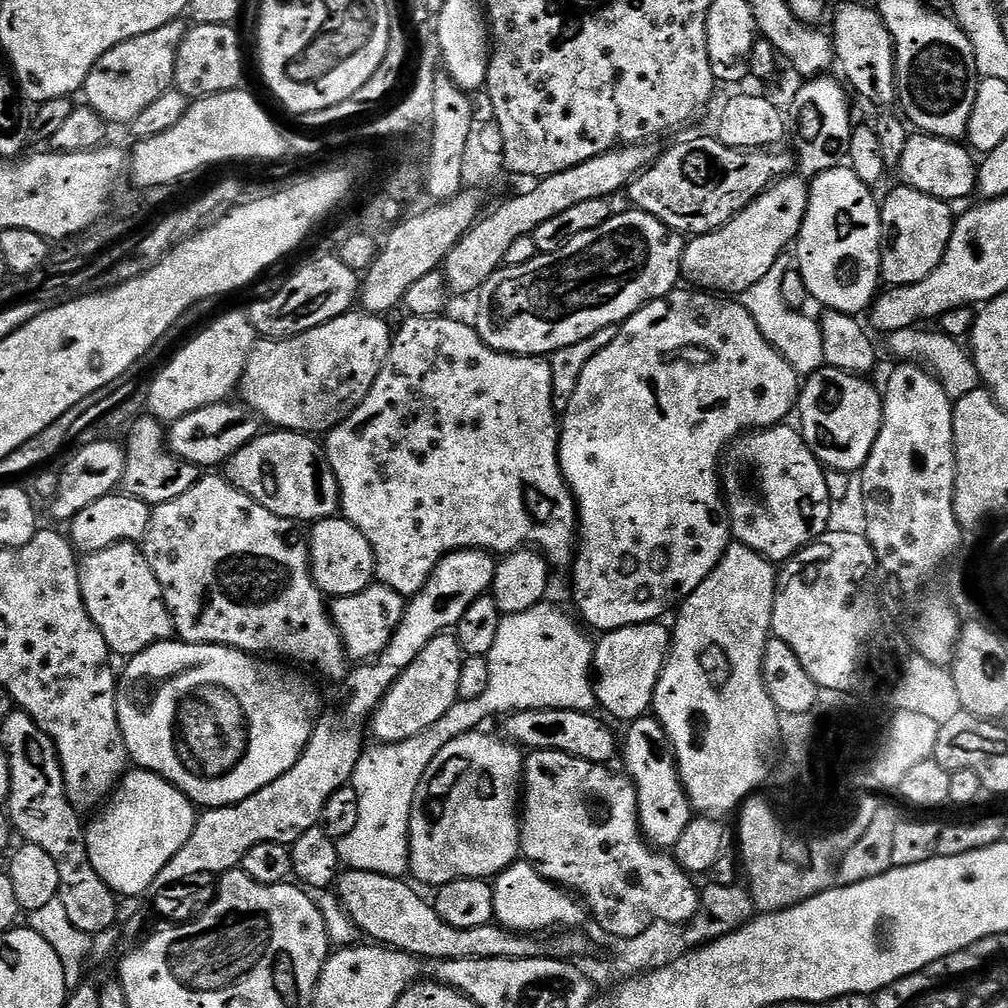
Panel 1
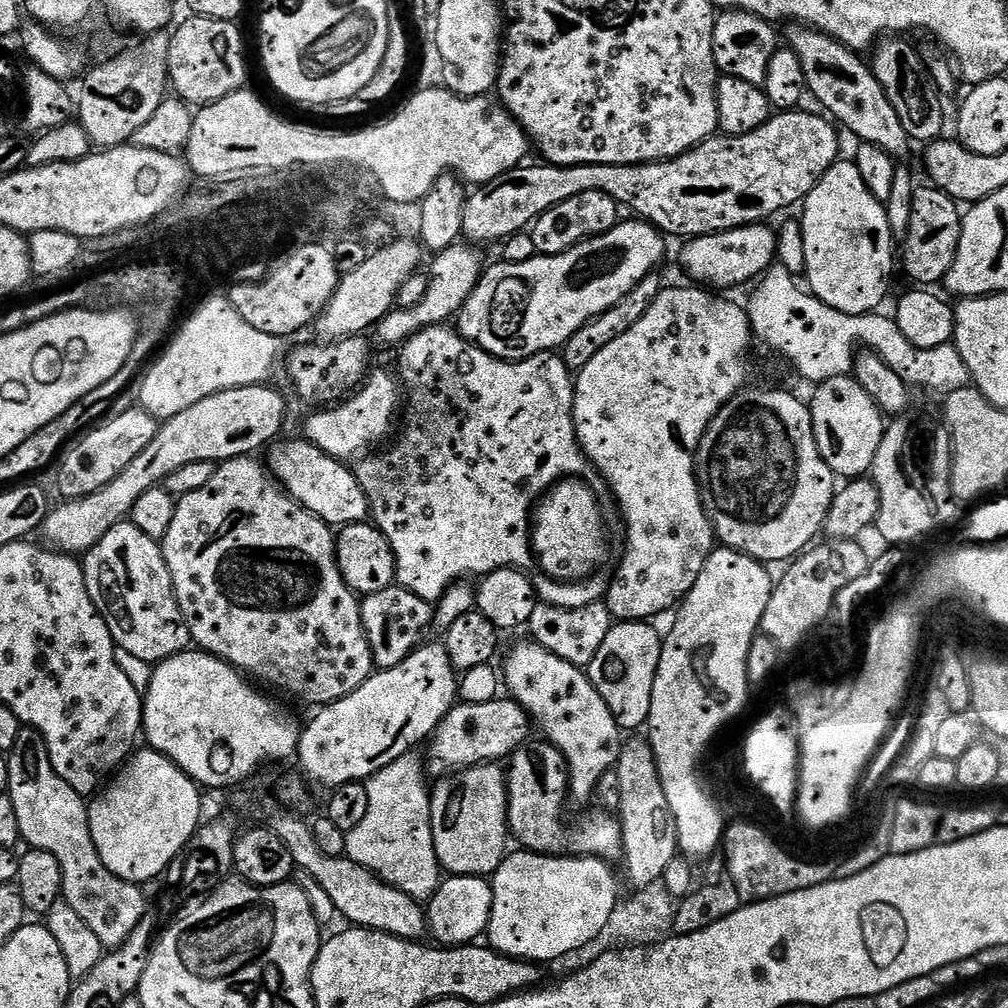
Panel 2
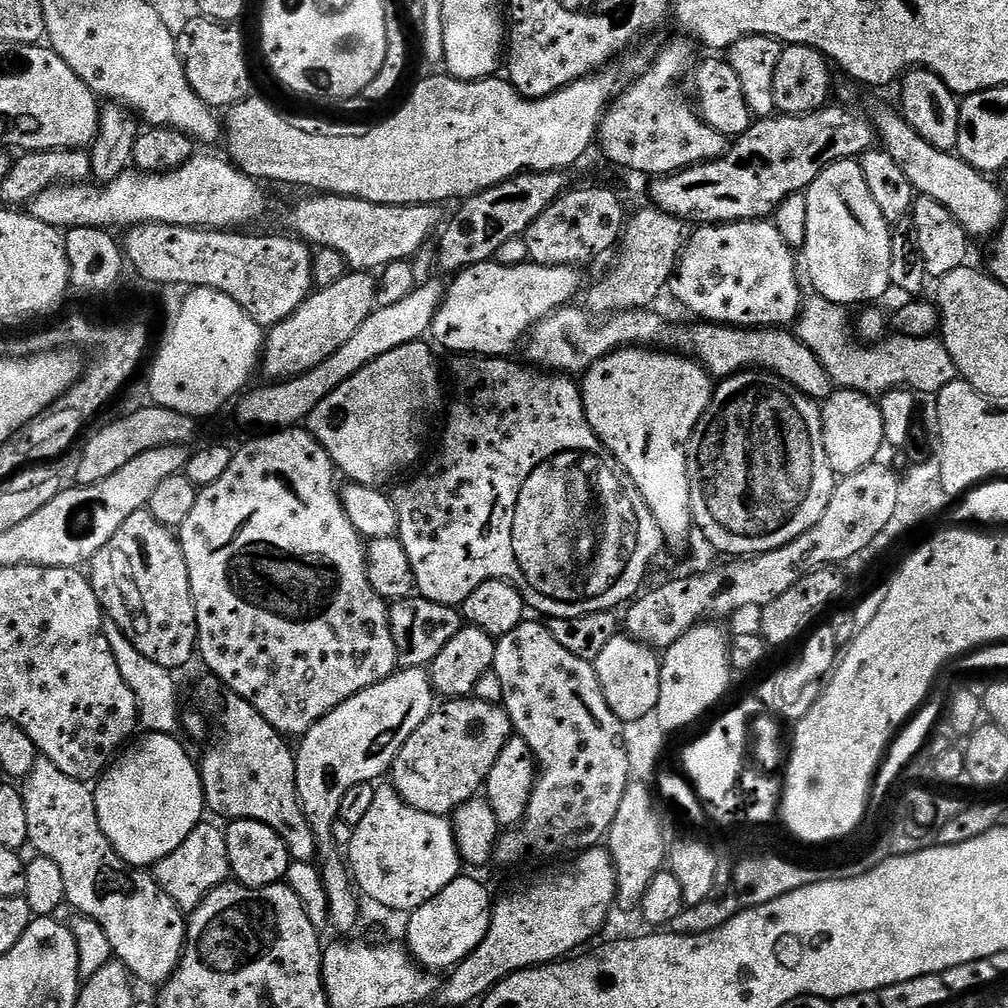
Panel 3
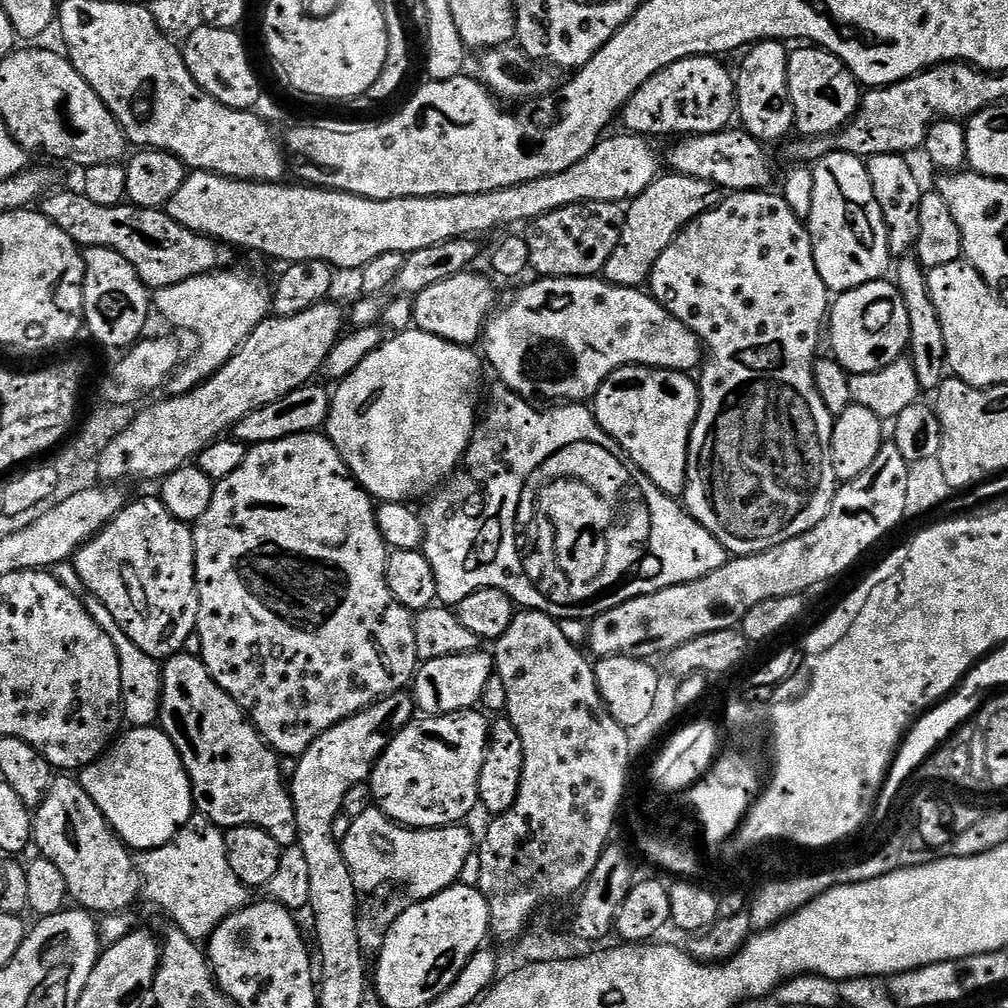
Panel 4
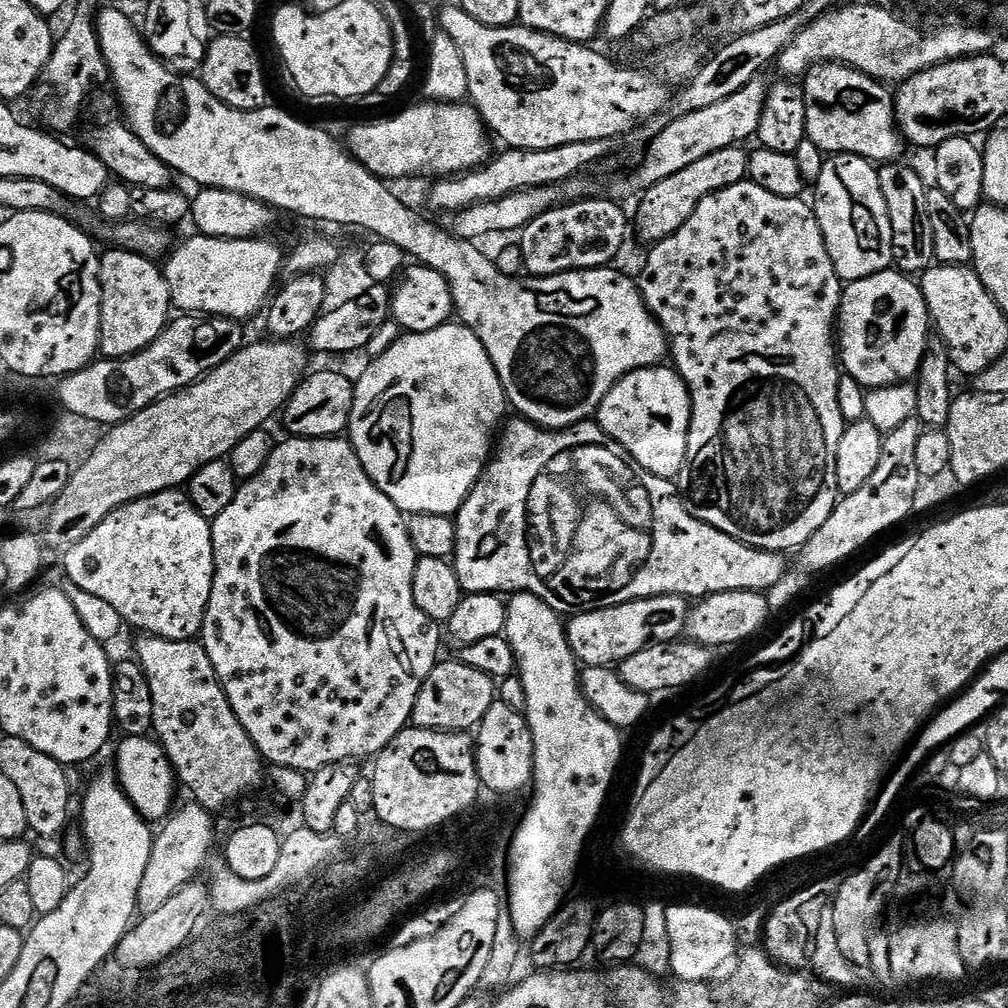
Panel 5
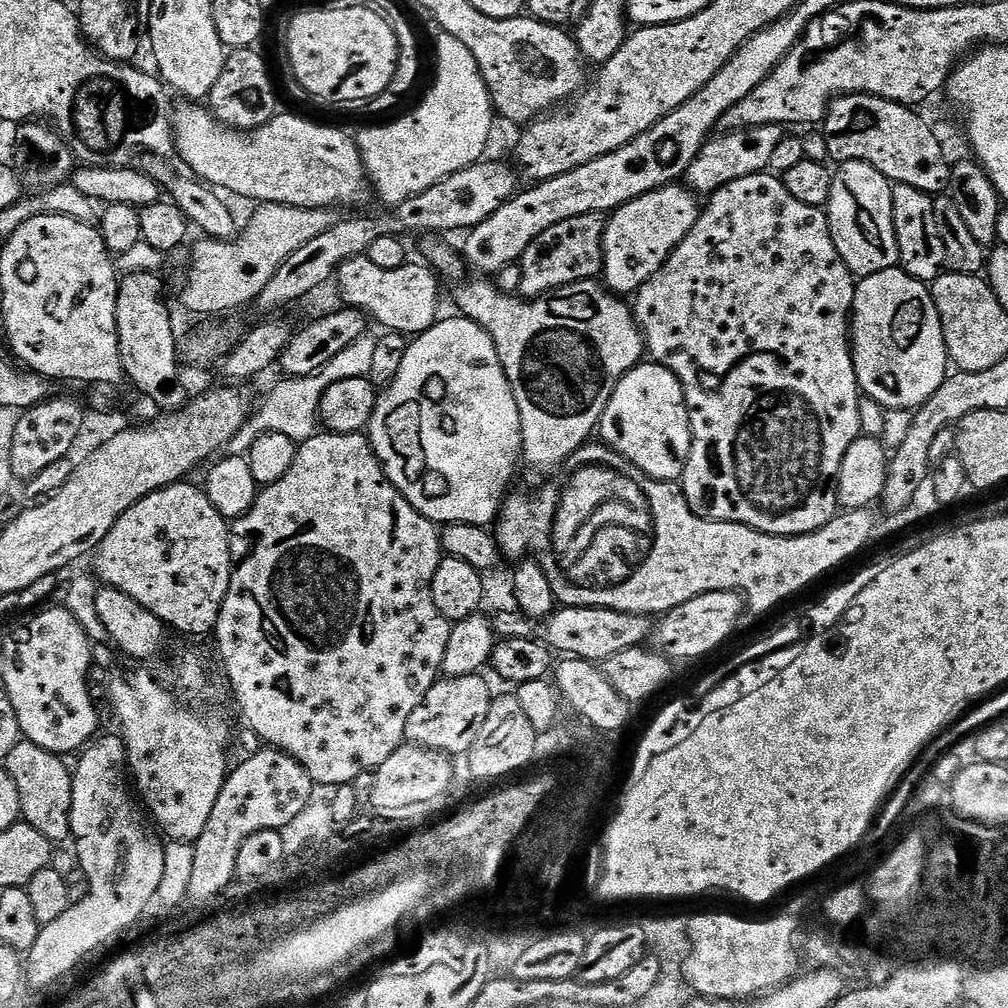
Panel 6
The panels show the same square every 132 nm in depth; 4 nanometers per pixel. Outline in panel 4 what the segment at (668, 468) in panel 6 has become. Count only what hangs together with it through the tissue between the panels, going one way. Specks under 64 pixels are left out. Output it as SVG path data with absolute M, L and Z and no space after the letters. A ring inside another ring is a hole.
M620 368L604 385L596 391L594 411L596 421L602 425L604 432L610 434L622 446L628 459L662 490L673 498L683 497L684 483L688 473L688 443L696 415L700 409L700 390L697 381L687 372L669 372L666 368Z

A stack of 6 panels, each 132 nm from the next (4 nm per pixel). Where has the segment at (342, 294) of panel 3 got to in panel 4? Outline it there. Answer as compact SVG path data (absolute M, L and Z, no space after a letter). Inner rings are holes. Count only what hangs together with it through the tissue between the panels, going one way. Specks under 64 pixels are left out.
M325 302L318 306L310 306L310 310L302 310L302 314L263 320L244 339L244 345L234 353L230 362L226 362L226 366L218 369L209 380L205 380L194 390L181 396L169 395L168 400L160 400L149 408L141 407L133 415L130 426L126 426L126 430L119 432L110 442L110 446L106 446L106 450L100 455L100 480L104 482L159 481L169 476L174 470L185 467L191 461L188 460L191 456L192 459L199 457L200 451L207 444L212 444L225 434L231 433L232 427L242 422L246 414L254 414L254 410L262 410L262 406L270 402L278 402L278 398L286 398L286 394L315 381L324 367L330 350L334 350L334 346L340 341L346 328L345 309L343 312L338 305L332 303Z

